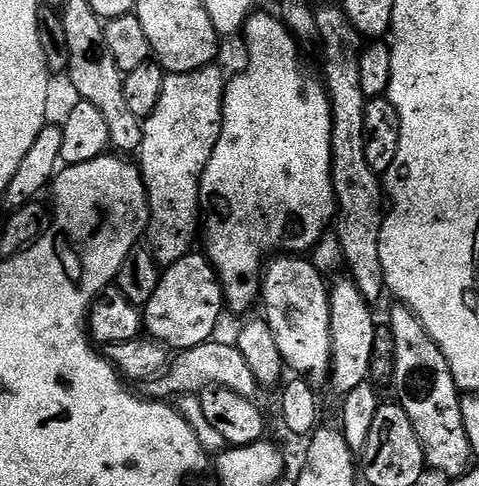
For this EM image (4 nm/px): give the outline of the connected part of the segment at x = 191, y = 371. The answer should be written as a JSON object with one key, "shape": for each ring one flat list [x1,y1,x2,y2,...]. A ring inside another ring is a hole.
{"shape":[[210,340,190,350,182,350,170,361,167,372,163,372,154,382,148,383,148,397,153,400,173,400,178,396,200,395,209,386,227,388,231,392,239,392,239,396,256,399,259,387,251,367,247,364,247,356,239,352,232,342],[206,378,206,382,205,382]]}

